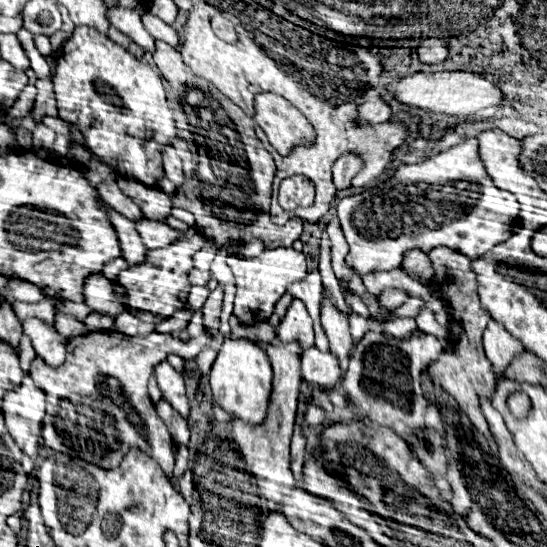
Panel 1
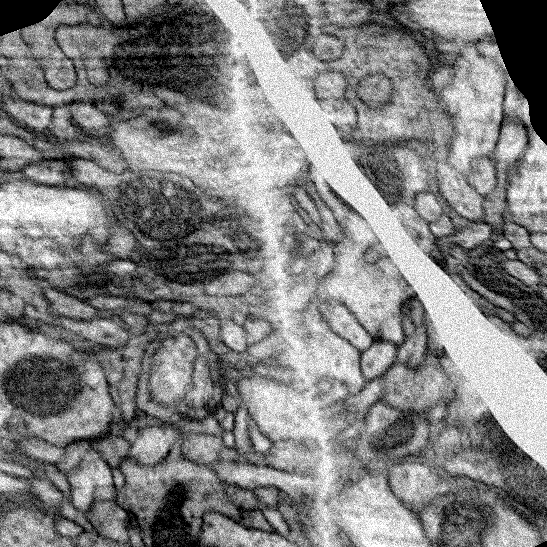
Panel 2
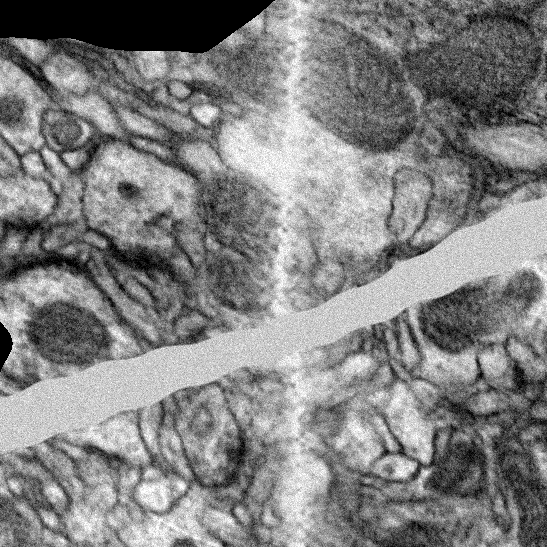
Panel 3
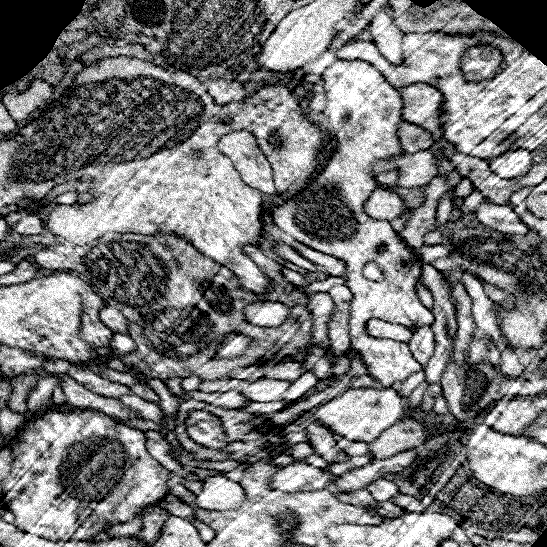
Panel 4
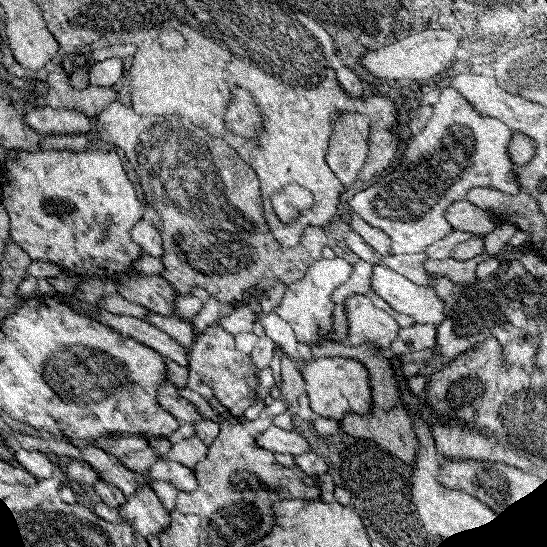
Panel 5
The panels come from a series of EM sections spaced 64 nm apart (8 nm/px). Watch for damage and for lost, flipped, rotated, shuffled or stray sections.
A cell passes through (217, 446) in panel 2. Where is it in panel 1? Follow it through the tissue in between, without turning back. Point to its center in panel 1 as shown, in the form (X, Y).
(171, 384)

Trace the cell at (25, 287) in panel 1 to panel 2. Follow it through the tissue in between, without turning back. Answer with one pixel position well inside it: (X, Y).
(38, 449)

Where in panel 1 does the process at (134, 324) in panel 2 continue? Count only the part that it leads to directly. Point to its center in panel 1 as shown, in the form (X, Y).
(156, 203)

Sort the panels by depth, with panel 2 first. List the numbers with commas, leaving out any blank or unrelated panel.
2, 4, 3, 5, 1

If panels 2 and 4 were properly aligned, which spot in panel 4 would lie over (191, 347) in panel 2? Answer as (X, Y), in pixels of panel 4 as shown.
(213, 416)

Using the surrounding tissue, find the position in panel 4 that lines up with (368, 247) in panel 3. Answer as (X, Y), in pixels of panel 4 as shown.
(249, 220)

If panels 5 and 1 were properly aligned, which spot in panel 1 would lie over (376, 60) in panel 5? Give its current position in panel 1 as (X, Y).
(424, 84)

